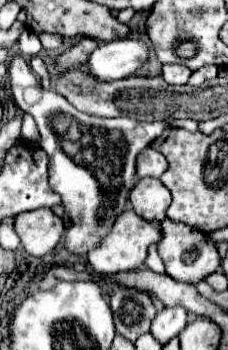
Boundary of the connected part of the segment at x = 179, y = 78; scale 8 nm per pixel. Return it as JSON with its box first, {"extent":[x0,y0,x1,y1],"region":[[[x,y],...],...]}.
{"extent":[163,64,191,84],"region":[[[179,64],[163,66],[163,80],[167,84],[187,84],[189,76],[191,76],[191,70],[187,66],[179,66]]]}

